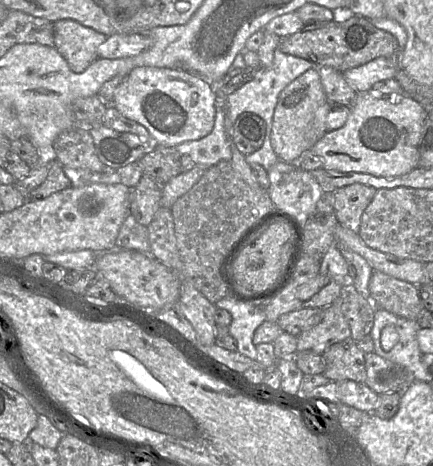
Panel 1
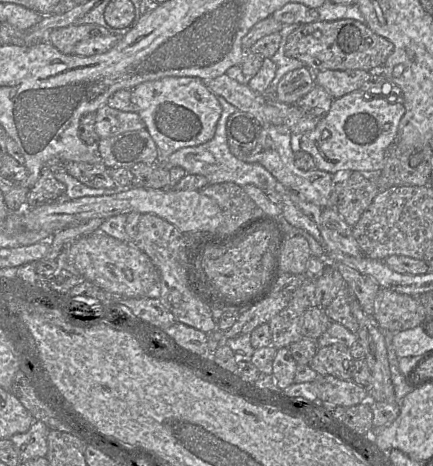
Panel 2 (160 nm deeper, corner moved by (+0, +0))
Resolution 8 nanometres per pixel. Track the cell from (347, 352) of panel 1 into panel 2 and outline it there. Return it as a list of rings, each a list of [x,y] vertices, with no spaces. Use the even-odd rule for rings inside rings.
[[[332,344],[319,347],[309,366],[320,375],[352,380],[354,360],[349,347],[343,344]]]

